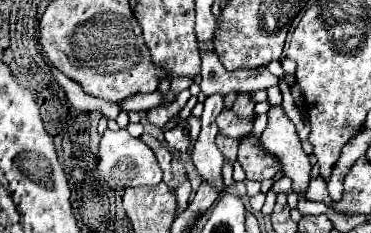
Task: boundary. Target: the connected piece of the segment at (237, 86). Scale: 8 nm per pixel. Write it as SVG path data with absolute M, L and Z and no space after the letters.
M202 52L202 82L200 88L206 96L230 94L230 92L256 92L278 86L278 78L268 72L268 68L258 70L234 70L228 72L216 52Z

